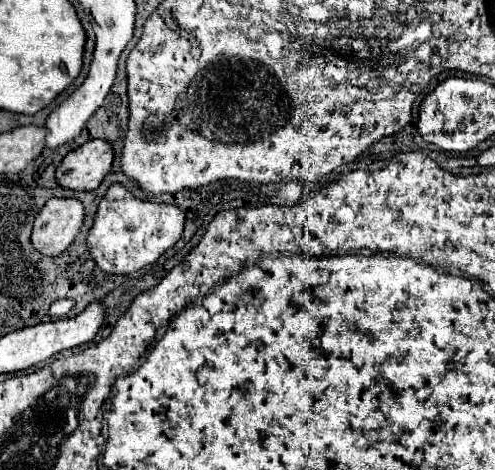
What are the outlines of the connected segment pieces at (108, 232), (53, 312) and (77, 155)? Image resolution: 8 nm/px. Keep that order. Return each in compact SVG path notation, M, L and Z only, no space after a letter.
M115 183L107 189L105 197L101 199L101 203L97 207L97 213L93 217L93 227L89 229L87 239L85 239L87 251L103 273L129 275L129 273L143 269L145 265L155 263L161 253L165 253L169 247L173 247L183 233L183 225L185 225L185 215L179 207L163 205L163 203L151 203L151 201L137 201L123 185Z
M59 299L59 301L55 301L53 305L51 305L51 309L49 309L49 315L51 317L65 317L71 309L73 309L73 301L71 299Z
M103 139L87 141L85 145L67 153L55 171L57 185L71 191L93 191L111 171L113 151Z

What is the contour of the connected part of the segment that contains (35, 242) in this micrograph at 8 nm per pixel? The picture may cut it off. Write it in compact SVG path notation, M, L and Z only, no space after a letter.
M49 199L33 221L31 245L49 257L61 255L79 233L85 209L77 199Z

